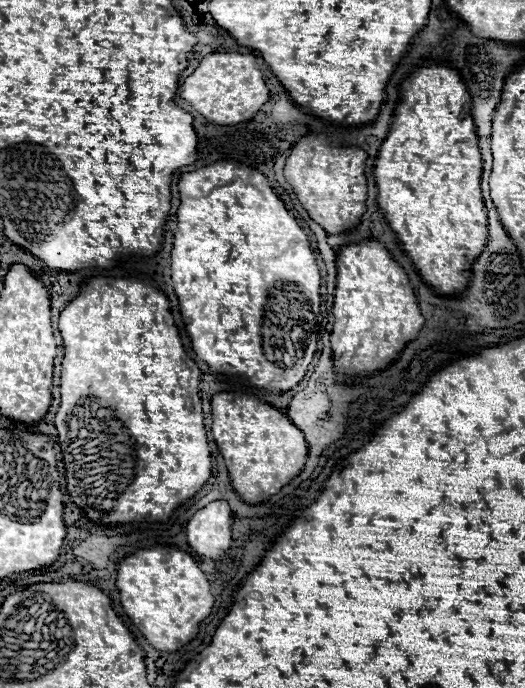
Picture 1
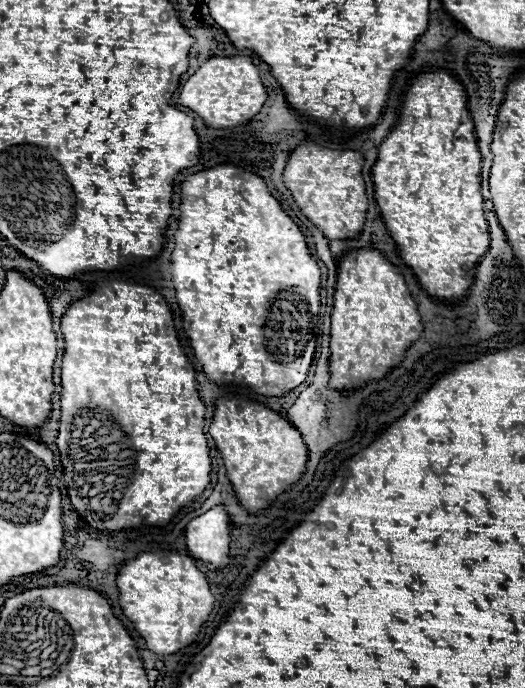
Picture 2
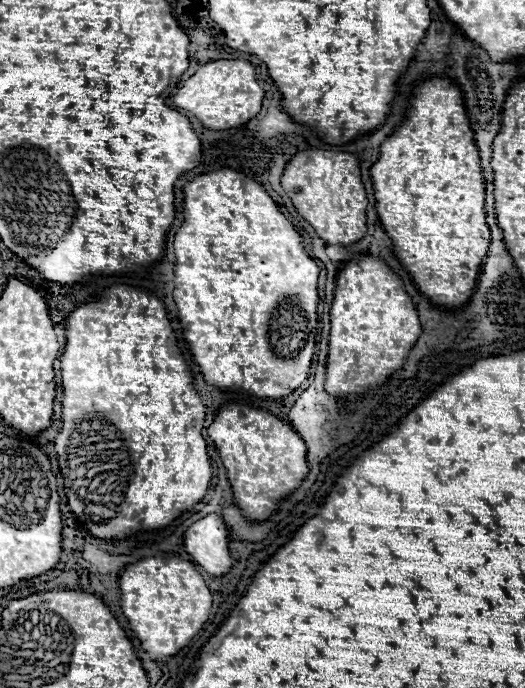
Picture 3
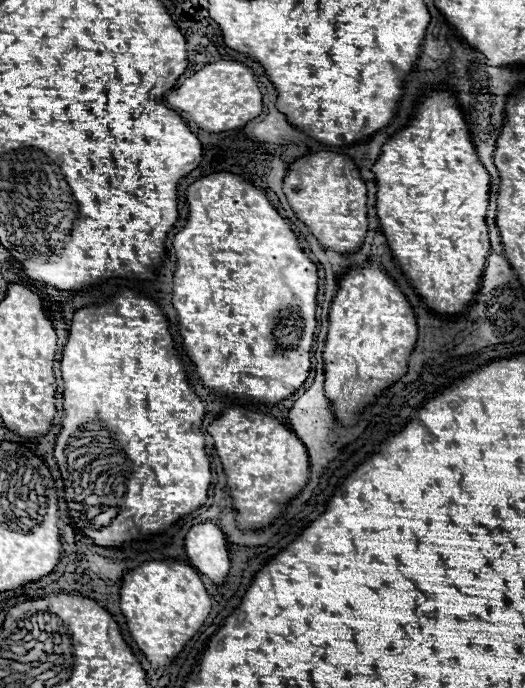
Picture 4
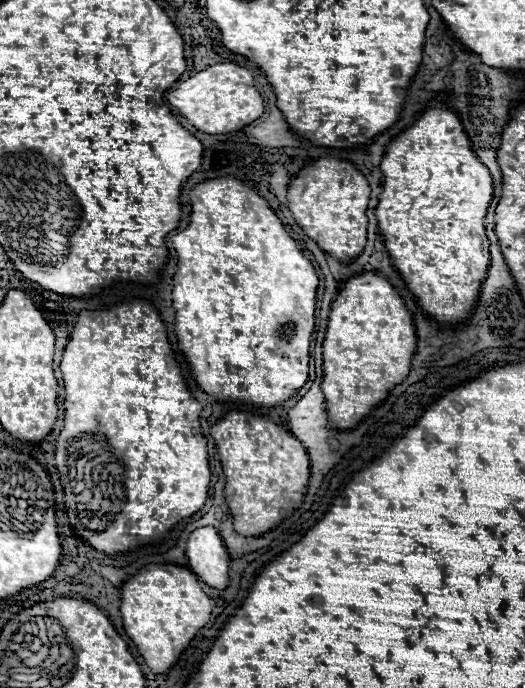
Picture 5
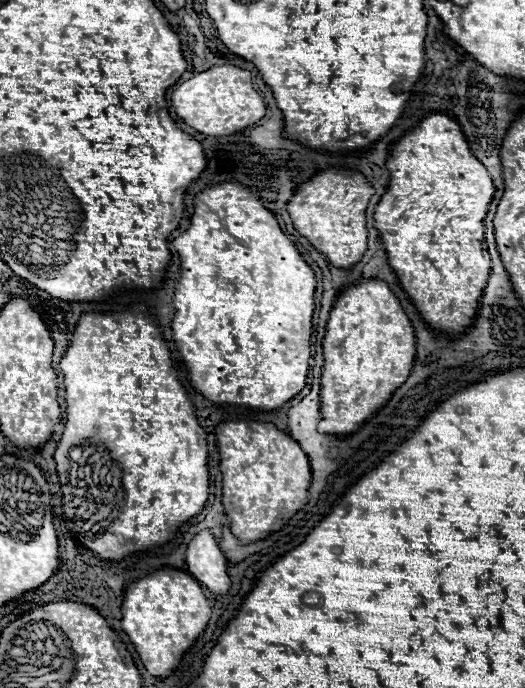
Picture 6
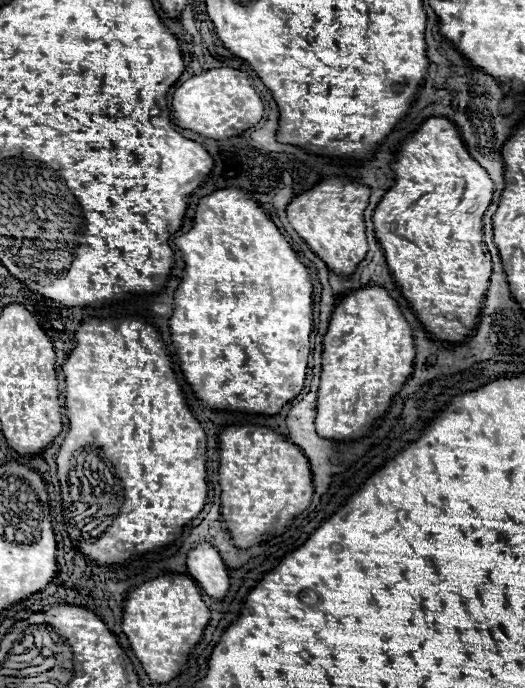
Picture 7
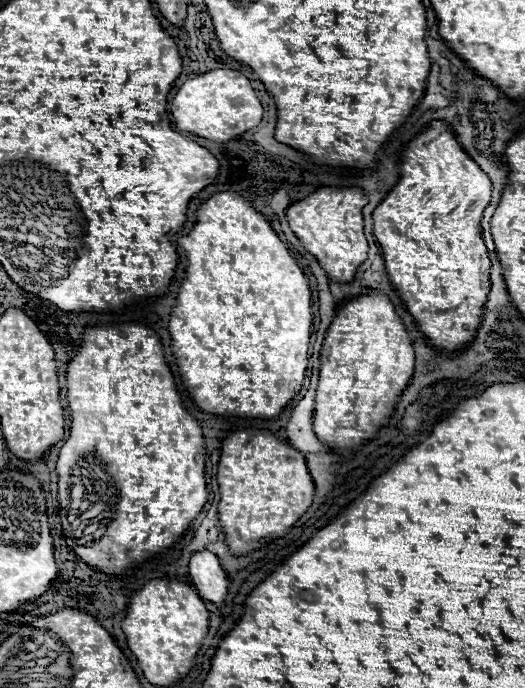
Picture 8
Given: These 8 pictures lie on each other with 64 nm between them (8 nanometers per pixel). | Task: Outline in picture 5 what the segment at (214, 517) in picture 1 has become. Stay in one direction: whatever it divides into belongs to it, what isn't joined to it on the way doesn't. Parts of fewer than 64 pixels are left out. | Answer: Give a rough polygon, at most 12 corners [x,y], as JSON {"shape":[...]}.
{"shape":[[212,526],[190,532],[188,566],[208,586],[228,586],[228,552]]}

